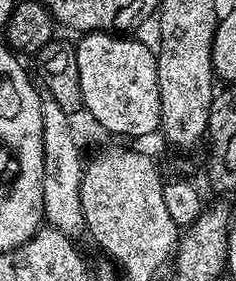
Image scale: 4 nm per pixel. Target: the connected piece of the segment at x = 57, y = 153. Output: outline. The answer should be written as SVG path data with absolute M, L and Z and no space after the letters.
M45 98L41 101L43 110L43 206L44 219L48 227L58 228L64 236L76 237L76 232L86 231L81 183L85 164L81 160L81 148L73 137L73 124L70 113L59 106L59 102Z

